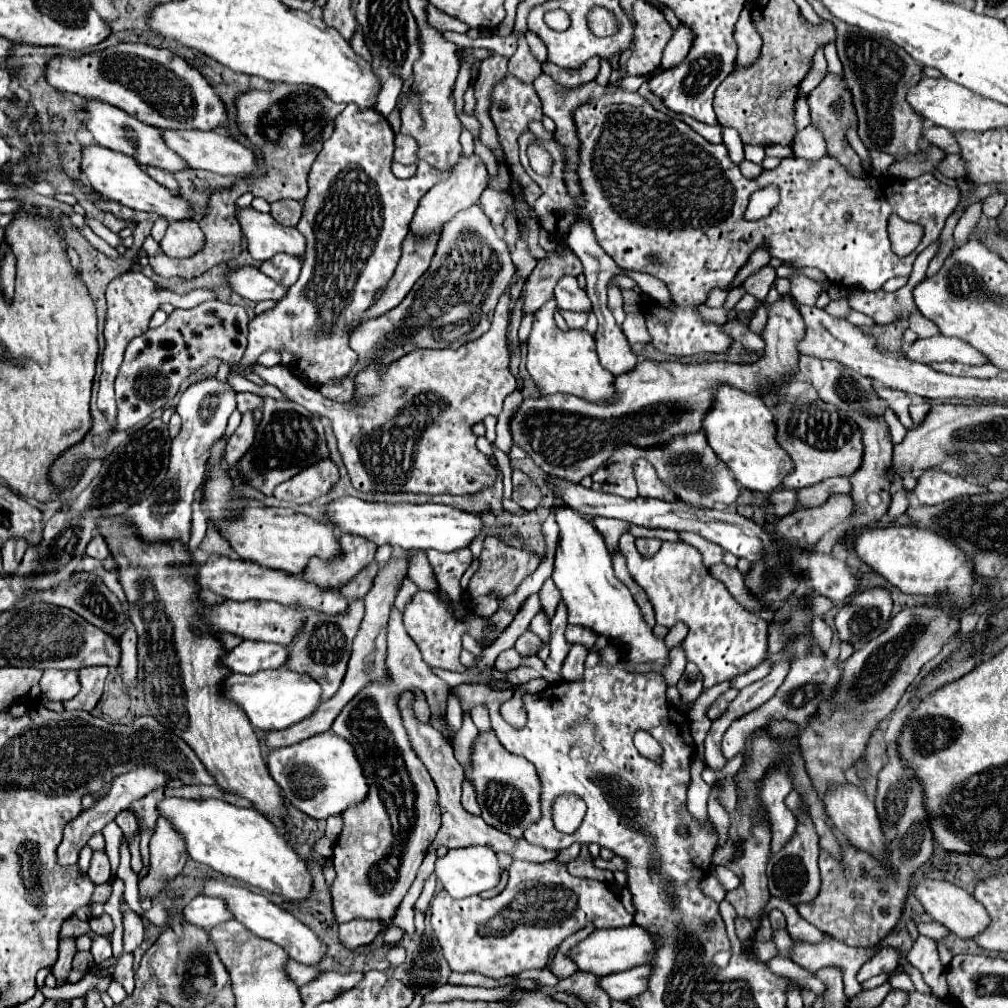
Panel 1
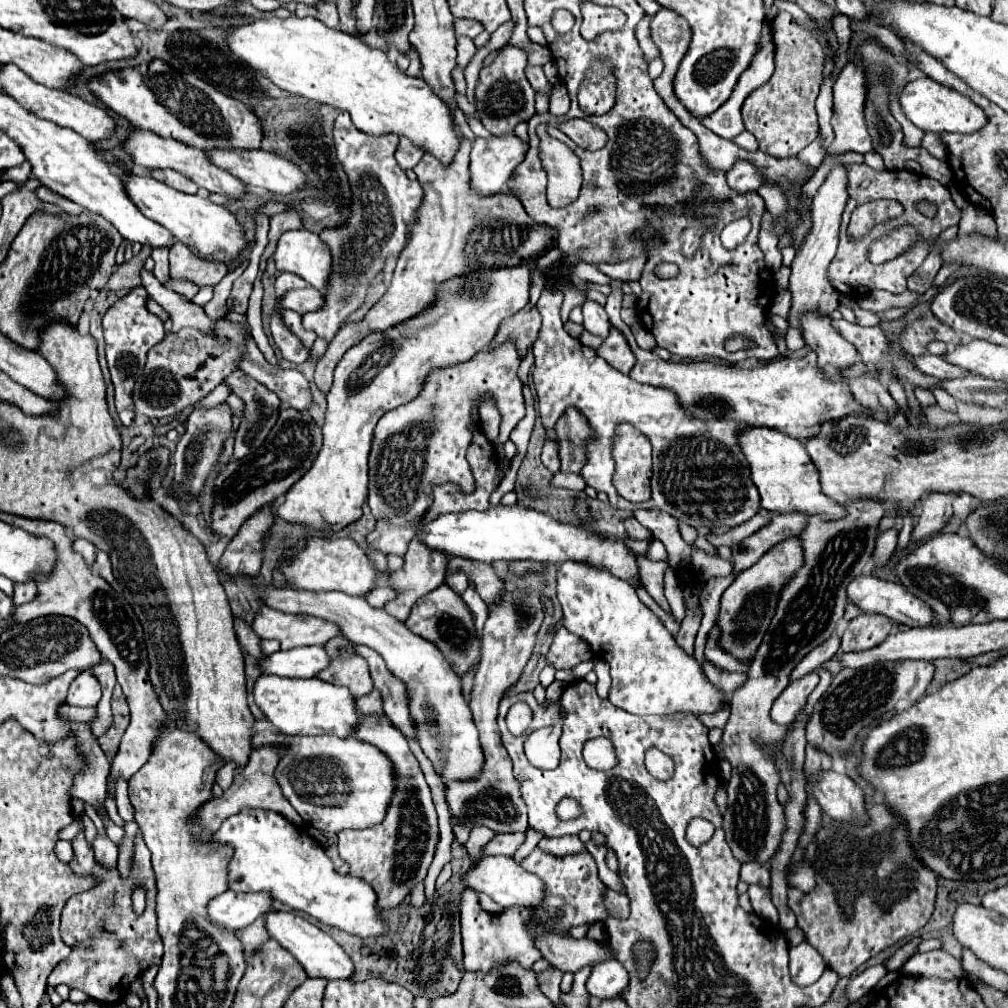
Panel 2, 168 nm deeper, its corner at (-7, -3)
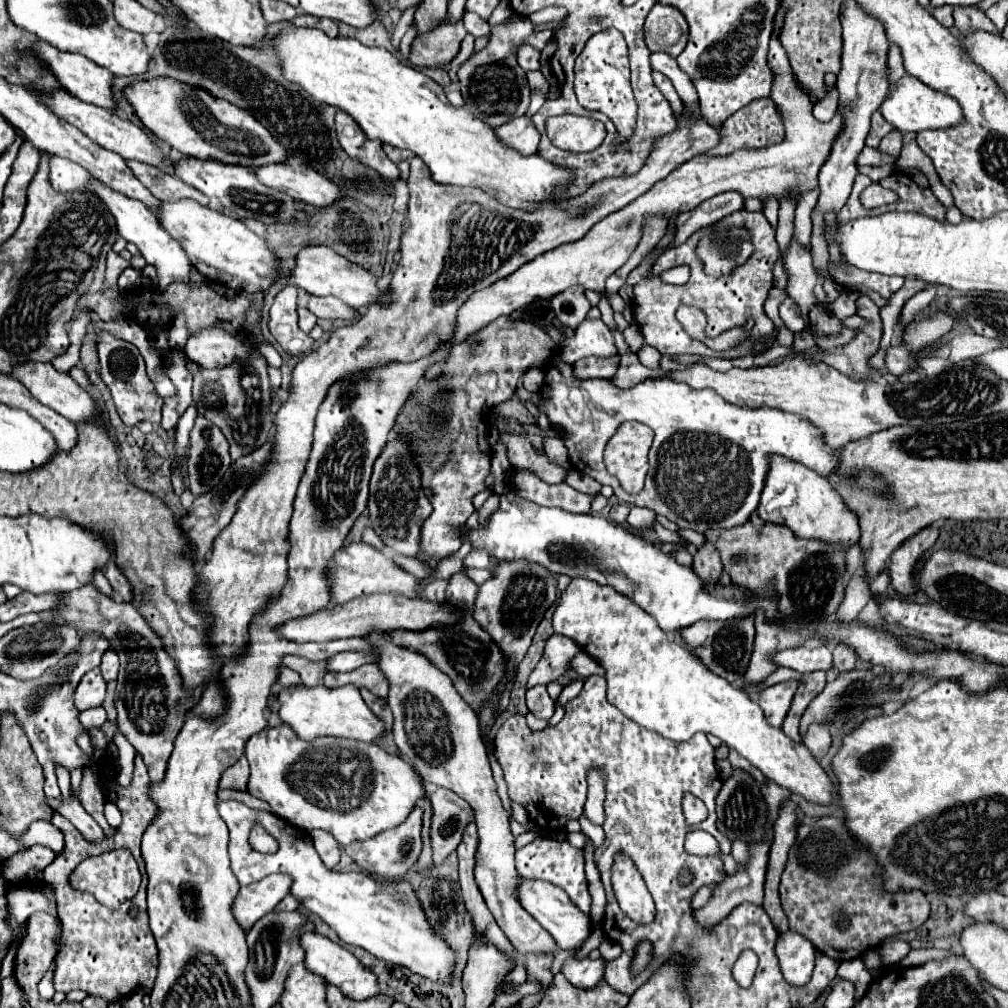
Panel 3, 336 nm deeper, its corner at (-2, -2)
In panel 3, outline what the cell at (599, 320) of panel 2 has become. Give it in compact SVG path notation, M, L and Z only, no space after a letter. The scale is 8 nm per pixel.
M584 319L574 335L560 345L560 349L562 361L571 365L588 355L612 357L618 353L614 337L602 319Z

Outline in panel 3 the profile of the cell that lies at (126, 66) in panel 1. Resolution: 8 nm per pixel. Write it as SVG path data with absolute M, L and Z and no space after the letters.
M152 77L124 87L124 97L146 129L184 155L244 167L284 161L286 149L264 129L264 125L258 125L248 111L238 109L226 99L212 97L200 87L182 85L182 81L170 77Z

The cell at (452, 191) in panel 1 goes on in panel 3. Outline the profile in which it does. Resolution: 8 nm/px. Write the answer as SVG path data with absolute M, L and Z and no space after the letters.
M518 117L506 125L500 125L494 129L494 133L504 145L518 149L518 153L530 155L530 153L536 153L536 149L538 149L540 135L534 129L532 121L526 117Z

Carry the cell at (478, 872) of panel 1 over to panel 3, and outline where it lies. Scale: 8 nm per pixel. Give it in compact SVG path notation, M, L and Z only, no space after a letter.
M520 877L518 901L556 939L560 949L580 949L580 945L588 939L588 935L590 935L590 917L584 915L568 899L568 895L560 887L556 887L548 881L530 881L530 879Z

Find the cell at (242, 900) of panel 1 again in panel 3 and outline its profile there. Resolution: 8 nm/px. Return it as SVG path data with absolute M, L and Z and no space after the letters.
M306 931L300 937L300 947L304 949L304 965L306 969L310 969L312 973L320 975L326 983L336 985L346 997L352 999L368 999L378 995L378 983L372 971L368 971L350 951L346 951L344 947L340 947L338 943L330 941L328 937L316 933L316 931Z

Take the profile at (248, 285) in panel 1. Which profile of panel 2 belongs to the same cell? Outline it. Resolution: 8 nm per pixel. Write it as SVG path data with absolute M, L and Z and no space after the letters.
M307 286L303 290L287 292L281 298L281 304L283 304L283 308L291 308L291 310L295 310L299 314L307 314L307 312L319 310L325 304L325 300L323 300L323 296L315 288Z

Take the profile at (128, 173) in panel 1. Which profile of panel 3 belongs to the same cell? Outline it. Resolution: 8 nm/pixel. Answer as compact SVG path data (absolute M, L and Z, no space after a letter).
M178 199L168 203L160 201L156 217L162 229L166 229L166 233L180 241L192 265L208 275L210 281L218 281L236 291L258 293L268 289L268 285L278 275L278 257L266 247L264 239L252 233L242 221L228 217L226 213L204 207L194 199Z

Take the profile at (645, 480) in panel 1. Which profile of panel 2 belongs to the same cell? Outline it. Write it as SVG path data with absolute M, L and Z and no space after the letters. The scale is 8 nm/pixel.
M621 424L613 438L613 486L629 502L651 498L651 442L631 424Z

